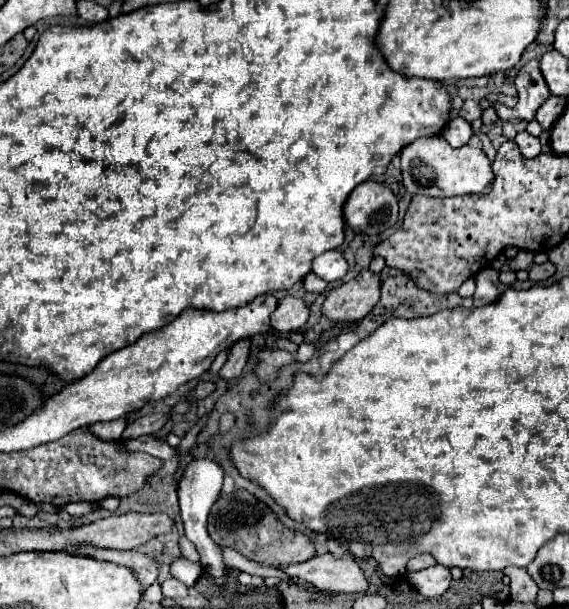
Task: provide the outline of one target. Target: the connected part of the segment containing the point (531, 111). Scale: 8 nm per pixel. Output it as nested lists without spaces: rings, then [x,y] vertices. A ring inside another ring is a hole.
[[[531,59],[525,67],[519,69],[515,77],[515,87],[519,93],[517,105],[511,109],[509,119],[519,119],[519,121],[531,121],[535,119],[537,107],[545,103],[545,99],[551,95],[549,87],[545,85],[545,79],[539,71],[539,61]]]

